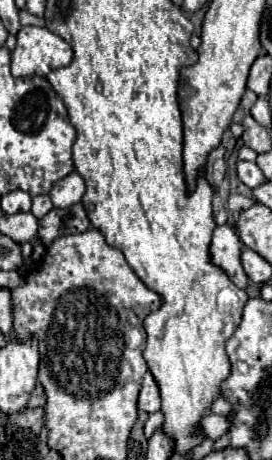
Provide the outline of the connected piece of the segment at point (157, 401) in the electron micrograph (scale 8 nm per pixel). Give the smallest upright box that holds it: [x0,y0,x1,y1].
[139,371,161,413]

